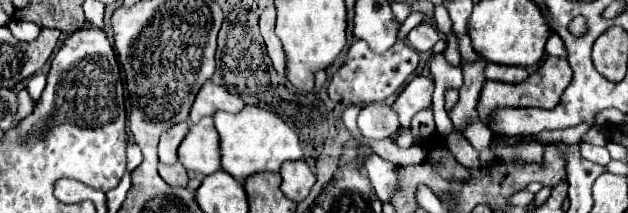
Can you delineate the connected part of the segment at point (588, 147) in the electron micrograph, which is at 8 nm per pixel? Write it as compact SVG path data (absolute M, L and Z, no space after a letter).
M580 144L580 152L584 158L588 158L590 162L596 162L596 164L608 164L612 158L608 154L608 150L604 146L592 146L592 144Z

